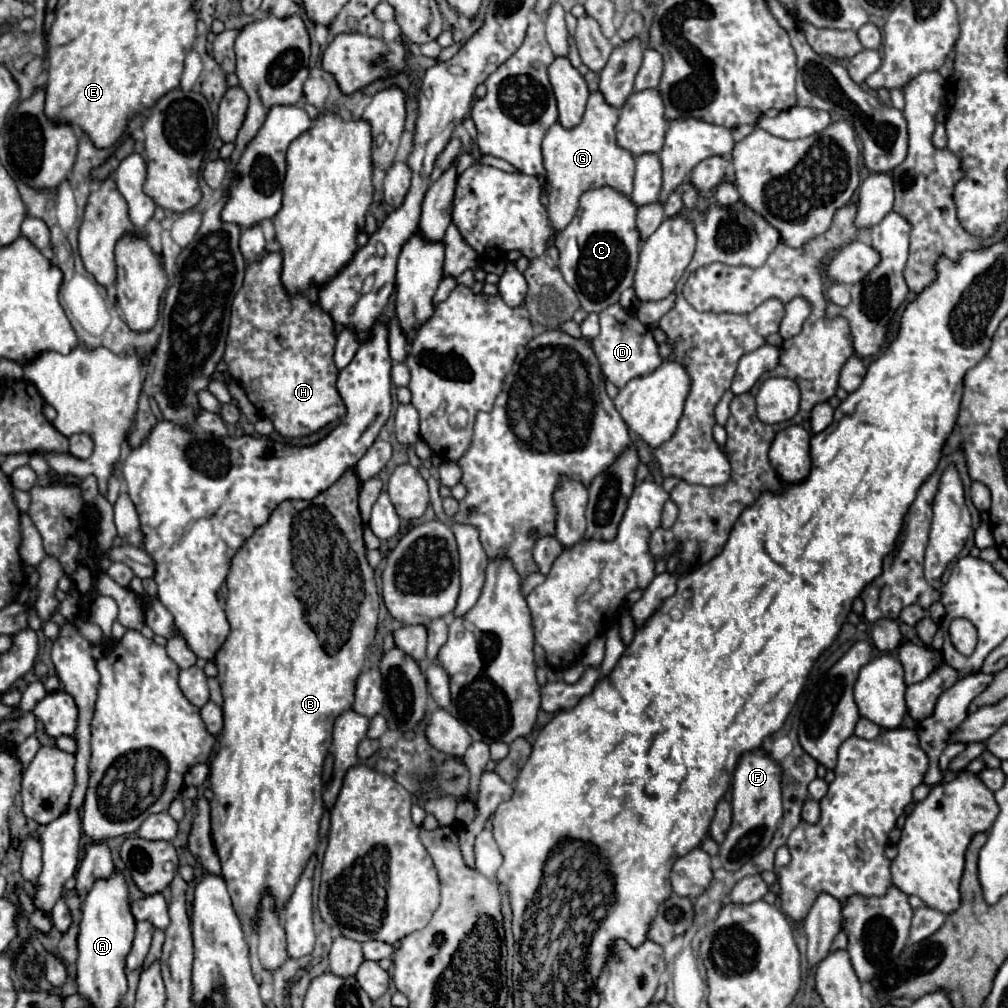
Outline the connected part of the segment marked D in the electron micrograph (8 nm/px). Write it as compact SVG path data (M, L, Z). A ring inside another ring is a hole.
M612 304L600 314L600 334L592 340L592 348L596 352L604 376L618 388L624 388L632 378L654 372L662 364L652 332L620 304Z

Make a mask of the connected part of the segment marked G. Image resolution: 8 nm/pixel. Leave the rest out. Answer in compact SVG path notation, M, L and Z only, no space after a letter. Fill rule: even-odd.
M600 92L590 94L586 112L582 122L576 128L562 128L554 124L542 142L542 158L546 176L550 180L550 194L548 194L548 218L552 224L554 234L564 230L578 210L578 200L586 190L610 186L624 196L632 192L634 180L634 158L624 148L616 144L616 122L618 110L610 108Z

